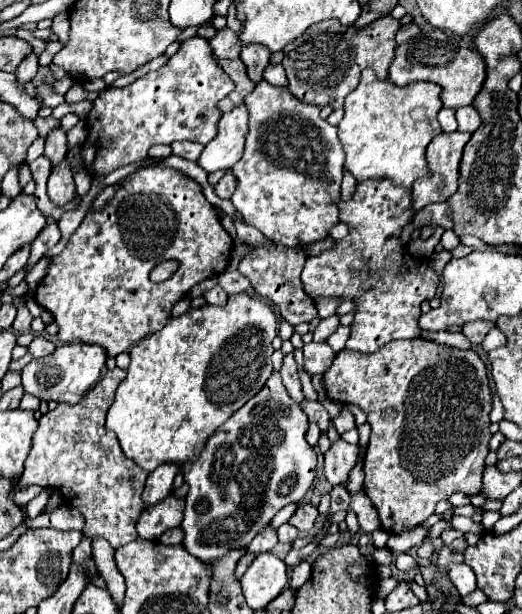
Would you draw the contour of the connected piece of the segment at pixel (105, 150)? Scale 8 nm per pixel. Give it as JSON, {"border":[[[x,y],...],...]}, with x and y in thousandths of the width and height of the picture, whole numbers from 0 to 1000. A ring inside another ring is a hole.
{"border":[[[383,59],[352,65],[345,81],[333,91],[326,91],[322,104],[310,107],[307,114],[268,124],[249,140],[199,143],[188,153],[188,160],[176,166],[172,186],[165,189],[169,225],[157,235],[157,248],[153,248],[161,274],[176,290],[188,290],[215,283],[230,270],[280,261],[284,244],[299,235],[330,235],[337,228],[368,228],[368,231],[398,235],[406,225],[414,225],[414,199],[421,195],[425,186],[418,166],[433,160],[444,147],[448,147],[448,134],[418,107],[414,88],[406,88],[398,65]]]}

